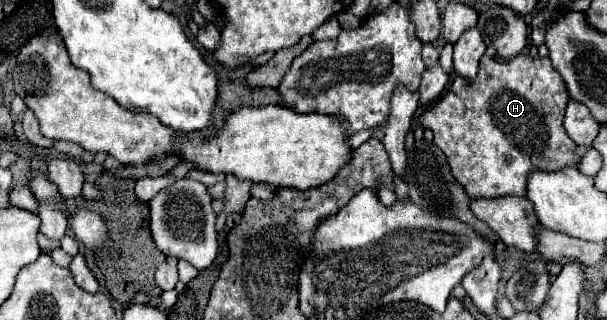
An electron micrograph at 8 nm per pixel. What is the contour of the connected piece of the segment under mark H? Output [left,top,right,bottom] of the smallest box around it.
[419,54,579,198]

